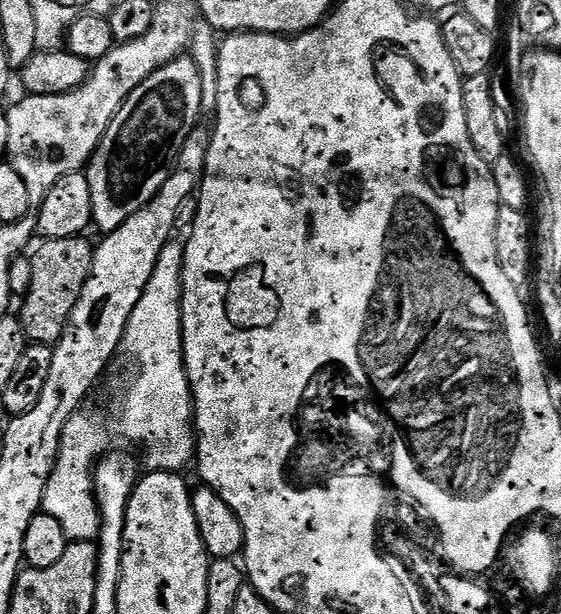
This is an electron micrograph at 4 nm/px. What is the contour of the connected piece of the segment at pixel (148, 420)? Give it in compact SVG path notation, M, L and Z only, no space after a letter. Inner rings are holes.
M173 241L162 249L158 256L158 265L154 265L154 273L150 273L150 281L138 301L134 305L134 313L130 313L128 324L124 330L122 355L128 358L129 379L124 388L117 393L109 405L108 411L88 411L81 409L66 421L66 429L62 429L62 441L58 449L58 457L54 469L50 473L50 481L46 481L44 490L43 514L54 517L58 525L62 525L62 533L66 533L69 541L87 543L95 540L100 533L100 510L96 504L96 488L94 472L96 464L103 455L108 454L112 443L112 431L129 439L132 443L144 447L143 462L148 462L147 470L183 472L183 467L193 466L196 458L196 428L192 410L192 386L184 368L184 342L182 341L182 269L184 268L184 243Z

